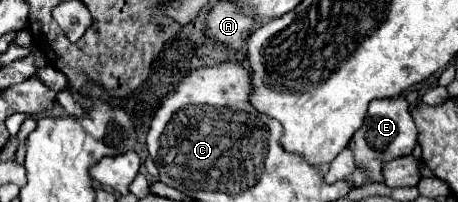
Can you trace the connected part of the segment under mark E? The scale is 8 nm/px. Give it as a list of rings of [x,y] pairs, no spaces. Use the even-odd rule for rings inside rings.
[[[391,97],[391,99],[373,99],[369,103],[367,117],[363,125],[351,137],[347,147],[353,151],[355,165],[361,167],[373,183],[381,183],[383,163],[403,157],[403,155],[411,155],[415,145],[417,145],[417,131],[415,131],[413,117],[409,113],[409,105],[403,97]]]

